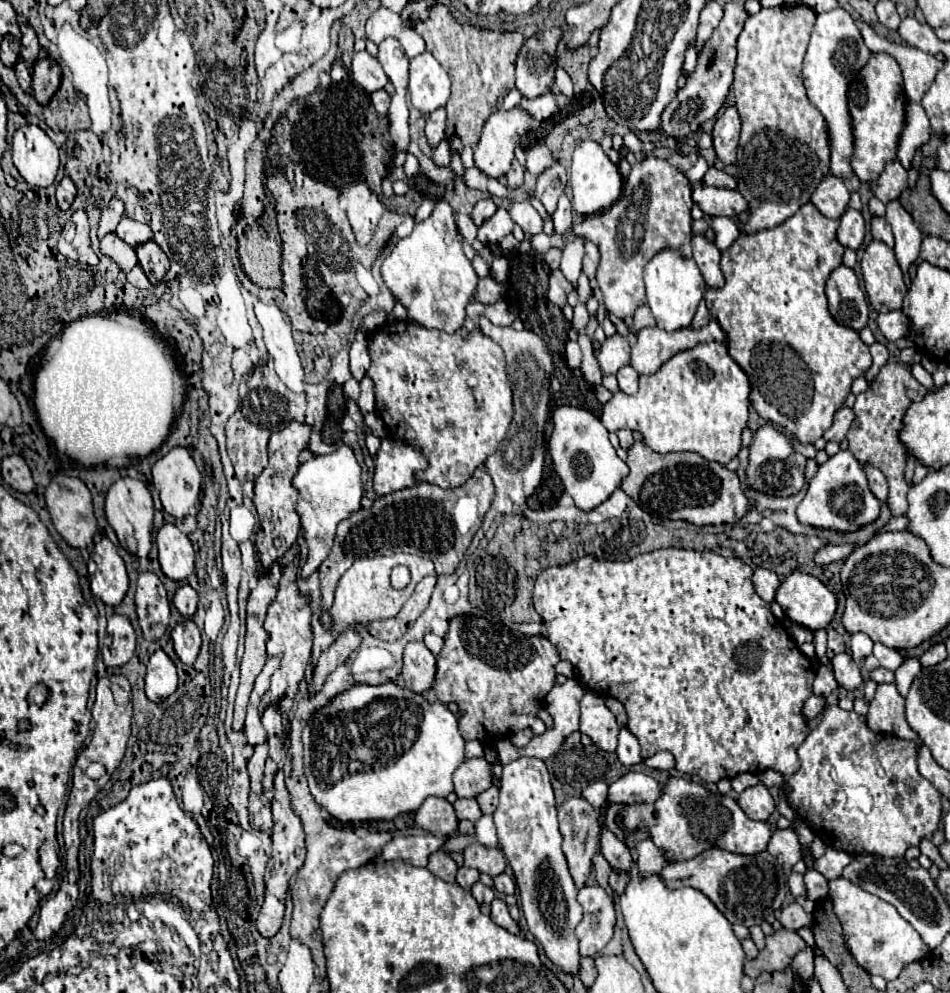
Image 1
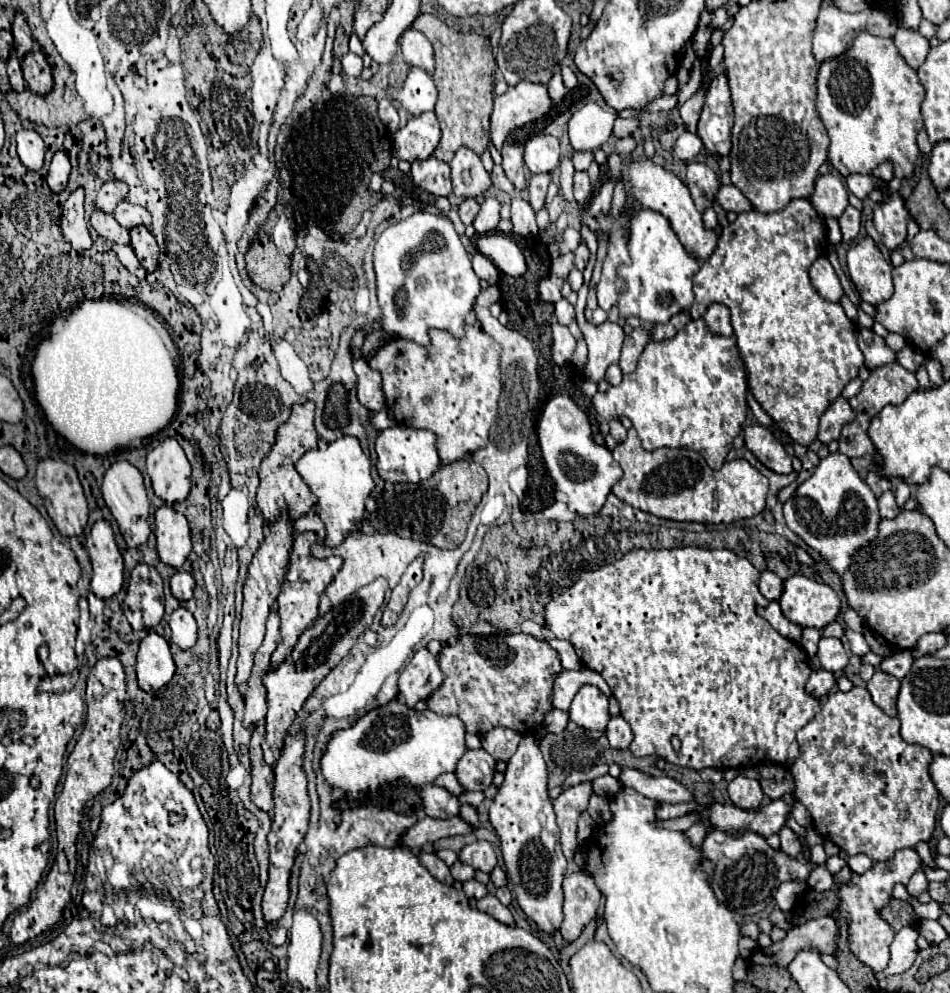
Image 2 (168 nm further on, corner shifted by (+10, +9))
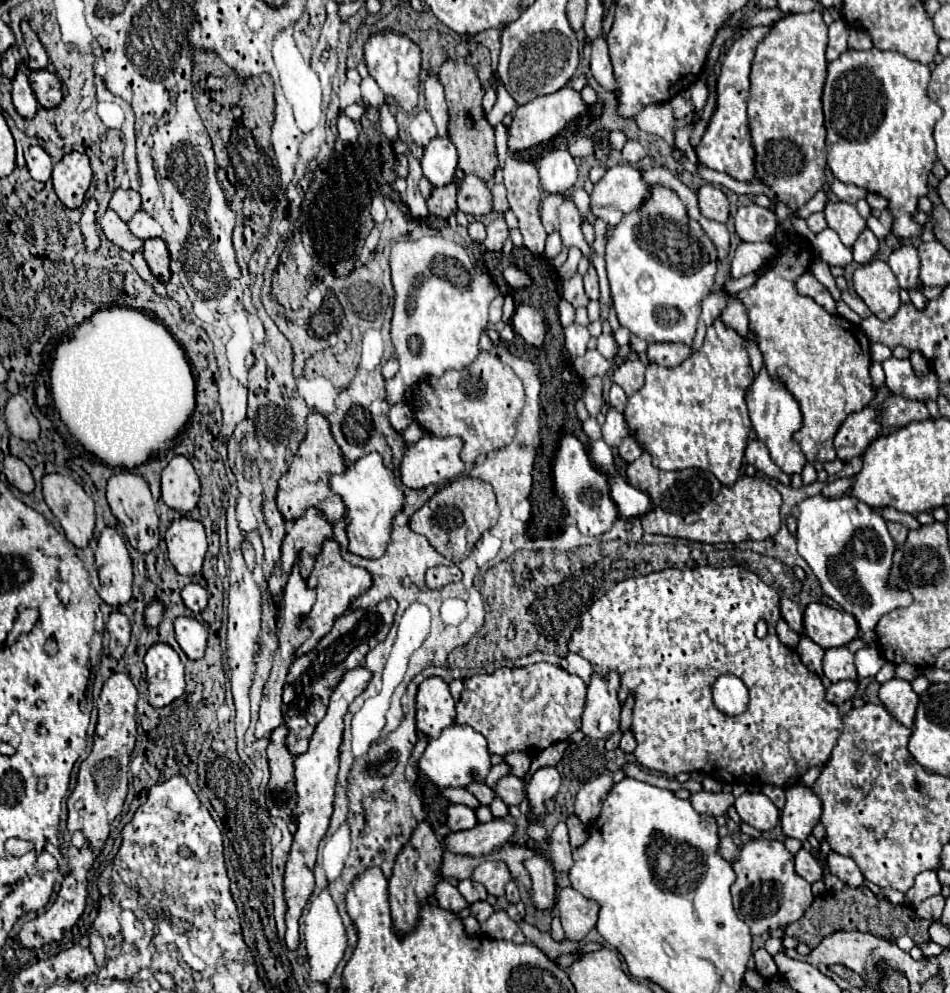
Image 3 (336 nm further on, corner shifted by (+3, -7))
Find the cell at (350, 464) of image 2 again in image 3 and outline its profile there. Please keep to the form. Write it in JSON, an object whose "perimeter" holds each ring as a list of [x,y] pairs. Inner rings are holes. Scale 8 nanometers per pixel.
{"perimeter":[[[372,452],[360,458],[356,464],[348,466],[344,474],[330,476],[330,486],[336,494],[342,496],[348,514],[348,550],[362,558],[380,558],[386,554],[390,544],[392,520],[404,506],[404,492],[396,486],[394,474],[384,466],[384,460],[378,452]]]}

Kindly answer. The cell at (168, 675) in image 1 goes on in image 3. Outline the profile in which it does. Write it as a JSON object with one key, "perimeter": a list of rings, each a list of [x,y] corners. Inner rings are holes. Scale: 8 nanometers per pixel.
{"perimeter":[[[154,644],[144,656],[148,670],[148,702],[156,708],[168,706],[184,694],[184,664],[168,644]]]}

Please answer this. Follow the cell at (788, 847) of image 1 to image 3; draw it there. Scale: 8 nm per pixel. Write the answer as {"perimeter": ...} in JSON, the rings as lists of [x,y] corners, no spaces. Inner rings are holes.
{"perimeter":[[[798,850],[796,854],[796,872],[810,884],[814,884],[816,880],[822,880],[822,866],[820,862],[808,852],[808,850]]]}

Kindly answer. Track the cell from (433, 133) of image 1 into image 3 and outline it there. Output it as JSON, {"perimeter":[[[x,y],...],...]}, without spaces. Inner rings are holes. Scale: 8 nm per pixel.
{"perimeter":[[[436,138],[424,148],[424,156],[420,160],[424,176],[436,186],[448,186],[454,180],[458,166],[458,152],[450,138]]]}

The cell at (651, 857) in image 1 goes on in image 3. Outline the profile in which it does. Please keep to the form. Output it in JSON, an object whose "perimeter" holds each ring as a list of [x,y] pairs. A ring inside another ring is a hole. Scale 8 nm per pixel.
{"perimeter":[[[722,838],[720,840],[720,854],[728,862],[736,862],[738,860],[738,846],[732,842],[732,838]]]}

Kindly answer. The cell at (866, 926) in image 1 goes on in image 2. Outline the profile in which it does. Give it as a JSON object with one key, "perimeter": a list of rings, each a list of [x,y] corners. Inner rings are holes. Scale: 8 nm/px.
{"perimeter":[[[897,850],[891,860],[873,862],[865,874],[853,872],[849,882],[839,886],[839,914],[849,924],[849,946],[851,952],[873,972],[881,972],[889,964],[889,946],[895,938],[895,930],[887,920],[881,918],[881,910],[889,906],[893,898],[893,886],[897,883],[907,885],[915,870],[921,868],[921,858],[915,850]]]}

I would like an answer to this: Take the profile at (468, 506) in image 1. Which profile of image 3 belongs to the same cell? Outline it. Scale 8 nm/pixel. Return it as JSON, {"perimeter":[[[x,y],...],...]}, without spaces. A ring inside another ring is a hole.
{"perimeter":[[[460,476],[450,486],[438,490],[428,500],[428,504],[424,504],[424,508],[420,508],[410,518],[410,528],[424,534],[440,554],[448,556],[454,562],[460,562],[474,550],[474,544],[480,540],[480,536],[498,522],[498,516],[500,510],[496,506],[492,486],[478,478]]]}

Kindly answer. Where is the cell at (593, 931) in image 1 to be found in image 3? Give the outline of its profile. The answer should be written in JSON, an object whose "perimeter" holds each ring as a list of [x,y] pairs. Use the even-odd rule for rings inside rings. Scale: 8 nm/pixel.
{"perimeter":[[[562,888],[558,892],[556,908],[568,940],[582,940],[596,926],[596,904],[592,904],[592,900],[584,900],[584,896],[574,888]]]}

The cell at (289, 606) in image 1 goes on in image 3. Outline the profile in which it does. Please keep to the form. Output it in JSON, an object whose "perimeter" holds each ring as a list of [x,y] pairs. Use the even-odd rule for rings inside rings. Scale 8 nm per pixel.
{"perimeter":[[[326,540],[324,542],[324,548],[322,548],[322,554],[316,558],[316,564],[314,564],[314,570],[308,578],[308,584],[312,584],[316,588],[316,604],[312,608],[312,612],[304,618],[304,626],[312,628],[312,634],[310,638],[298,648],[298,656],[310,652],[312,648],[316,648],[316,644],[320,642],[320,638],[324,634],[328,634],[332,630],[332,624],[336,620],[336,616],[344,614],[348,608],[350,608],[350,602],[360,598],[362,594],[368,592],[368,588],[372,586],[372,576],[368,570],[364,568],[358,568],[358,566],[352,566],[348,564],[342,554],[340,554],[340,544],[336,540]]]}

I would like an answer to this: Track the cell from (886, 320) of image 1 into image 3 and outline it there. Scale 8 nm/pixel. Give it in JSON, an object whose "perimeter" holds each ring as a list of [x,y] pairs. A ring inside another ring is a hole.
{"perimeter":[[[842,290],[842,294],[840,294],[840,298],[860,316],[860,318],[866,318],[866,316],[870,316],[872,312],[870,312],[870,308],[858,298],[858,296],[852,296],[850,292],[846,292],[846,290]]]}

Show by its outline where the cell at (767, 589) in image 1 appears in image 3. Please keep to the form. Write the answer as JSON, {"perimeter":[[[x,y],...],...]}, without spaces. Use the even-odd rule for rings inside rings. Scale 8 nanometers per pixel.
{"perimeter":[[[784,598],[784,600],[780,600],[780,612],[782,612],[782,618],[790,624],[790,628],[796,634],[804,636],[804,610],[802,610],[802,606]]]}

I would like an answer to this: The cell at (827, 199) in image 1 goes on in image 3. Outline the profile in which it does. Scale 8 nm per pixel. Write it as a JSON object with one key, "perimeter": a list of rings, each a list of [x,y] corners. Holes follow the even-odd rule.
{"perimeter":[[[830,202],[826,204],[826,222],[840,236],[846,248],[852,248],[862,230],[866,228],[866,220],[858,214],[854,204],[848,202]]]}

